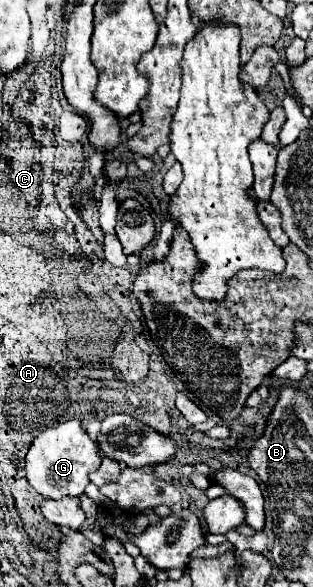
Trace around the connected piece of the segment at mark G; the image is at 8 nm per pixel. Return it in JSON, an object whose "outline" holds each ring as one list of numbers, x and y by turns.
{"outline":[[77,418,63,422,59,426,43,430,25,456,25,472,29,484,43,496,51,500,59,500,63,496,81,496,85,486,89,484,89,474,95,472,101,464,99,446,89,438,87,432,81,430,81,422]]}

